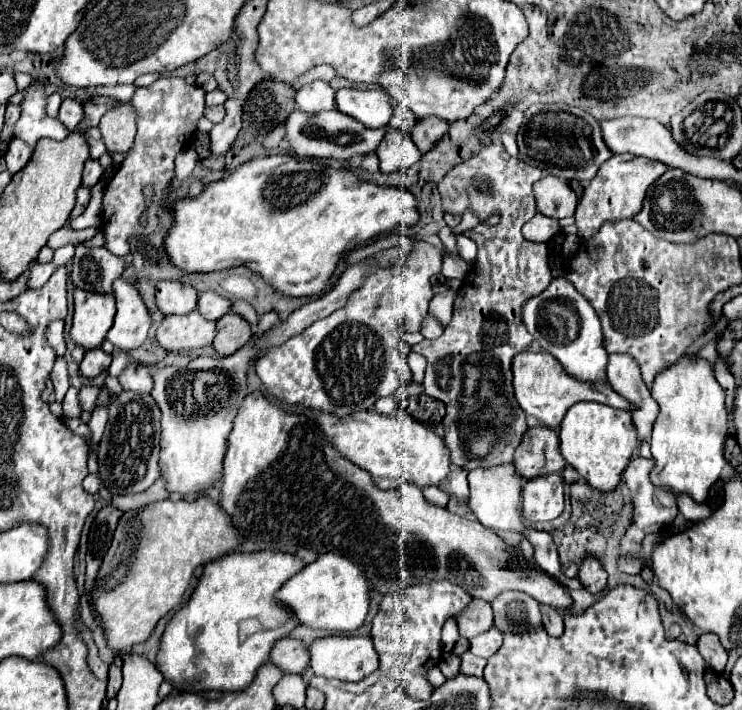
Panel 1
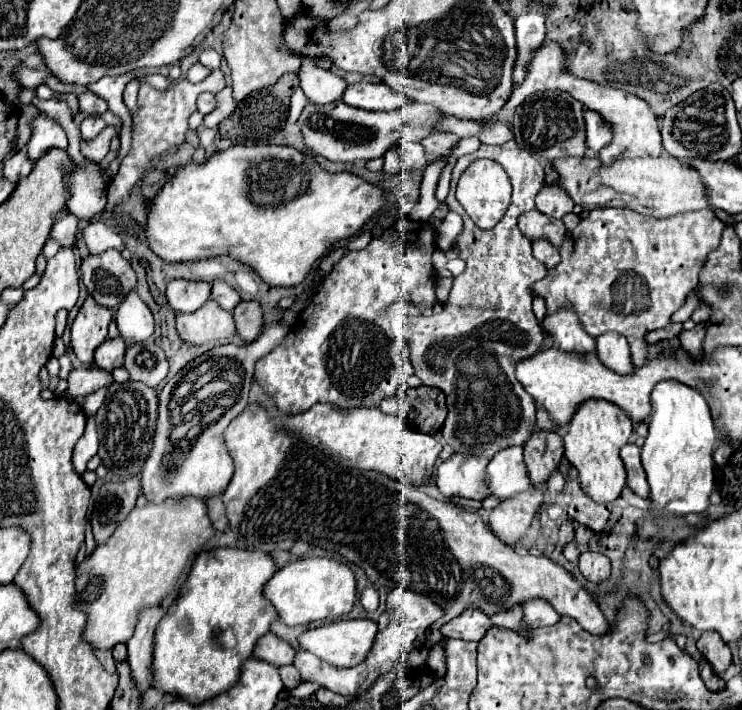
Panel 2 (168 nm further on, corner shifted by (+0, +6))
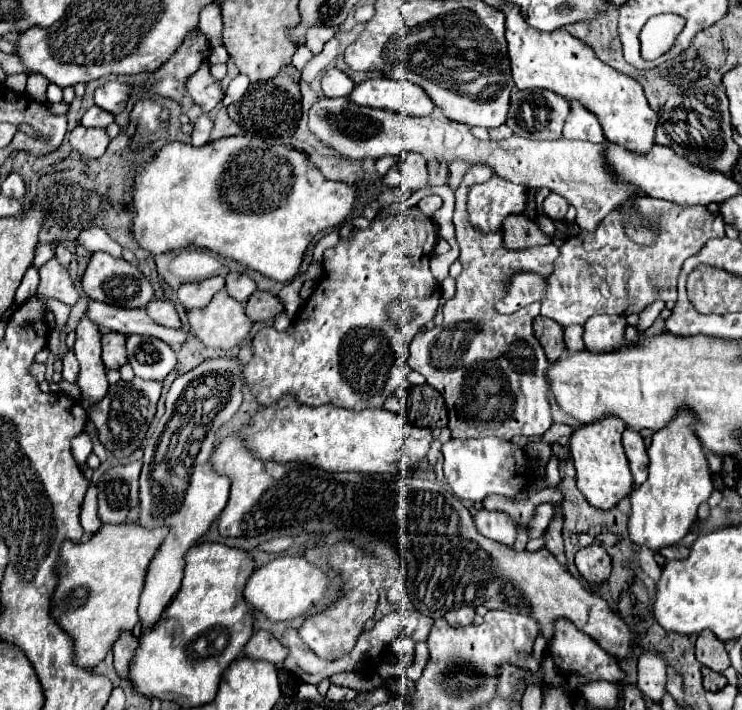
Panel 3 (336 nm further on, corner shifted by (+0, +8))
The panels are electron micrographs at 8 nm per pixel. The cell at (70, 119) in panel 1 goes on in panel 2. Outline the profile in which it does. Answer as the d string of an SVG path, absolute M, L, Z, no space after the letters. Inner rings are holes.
M85 92L85 94L79 96L79 108L83 112L87 112L87 114L99 116L99 114L103 114L107 110L107 102L101 96L93 94L93 92Z

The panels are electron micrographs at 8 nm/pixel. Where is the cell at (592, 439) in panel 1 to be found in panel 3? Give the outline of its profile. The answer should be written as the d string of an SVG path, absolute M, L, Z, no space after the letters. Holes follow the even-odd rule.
M601 418L599 422L577 428L569 438L569 452L577 470L577 488L591 506L601 510L613 508L633 490L633 476L621 446L623 430L625 422L619 422L619 418Z

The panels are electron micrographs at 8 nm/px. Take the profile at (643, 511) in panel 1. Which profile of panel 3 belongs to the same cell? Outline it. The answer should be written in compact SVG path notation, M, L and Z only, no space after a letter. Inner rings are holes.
M627 428L623 432L623 448L625 448L625 456L627 456L629 466L631 466L635 486L639 486L647 480L647 464L649 464L647 450L645 450L641 434Z

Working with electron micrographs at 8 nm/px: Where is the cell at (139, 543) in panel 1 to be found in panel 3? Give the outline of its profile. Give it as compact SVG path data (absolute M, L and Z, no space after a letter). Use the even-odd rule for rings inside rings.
M139 522L103 524L87 542L77 542L77 544L65 542L61 546L63 578L59 578L59 584L51 598L51 616L73 638L75 662L81 668L95 668L105 658L105 654L111 650L115 640L119 640L119 634L133 630L135 624L139 622L137 606L139 606L139 594L143 592L143 586L145 586L147 566L151 564L151 558L157 554L159 546L163 544L163 538L167 536L167 532L169 530L165 526L163 528L145 528Z

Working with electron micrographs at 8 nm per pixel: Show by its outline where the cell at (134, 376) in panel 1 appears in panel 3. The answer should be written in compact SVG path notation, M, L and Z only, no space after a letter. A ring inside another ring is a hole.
M129 336L127 338L129 364L135 370L135 376L143 380L163 382L165 376L175 368L175 352L163 340L145 338L145 336Z

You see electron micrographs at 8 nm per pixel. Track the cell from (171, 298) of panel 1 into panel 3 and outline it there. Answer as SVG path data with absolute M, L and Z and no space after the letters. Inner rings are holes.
M213 276L203 282L193 282L193 284L181 284L177 290L177 298L183 304L183 308L205 308L211 298L225 286L223 276Z

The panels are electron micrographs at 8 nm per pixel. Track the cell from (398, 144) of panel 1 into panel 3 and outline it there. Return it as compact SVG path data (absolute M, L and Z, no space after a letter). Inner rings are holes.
M405 152L405 156L383 176L383 184L407 188L407 190L429 188L429 184L427 184L427 160L423 158L423 154Z

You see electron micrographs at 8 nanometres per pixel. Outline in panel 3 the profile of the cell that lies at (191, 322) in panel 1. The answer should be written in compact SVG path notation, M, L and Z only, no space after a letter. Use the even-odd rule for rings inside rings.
M225 290L217 292L205 308L189 310L187 320L195 338L205 346L223 350L237 346L253 326L243 312L243 304L233 300Z

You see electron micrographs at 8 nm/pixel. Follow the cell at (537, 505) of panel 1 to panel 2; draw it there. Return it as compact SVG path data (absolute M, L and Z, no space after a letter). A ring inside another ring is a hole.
M531 488L523 494L513 496L511 500L501 502L489 514L489 528L499 536L499 540L507 546L515 546L525 536L531 520L537 516L539 506L543 502L543 494L539 488Z

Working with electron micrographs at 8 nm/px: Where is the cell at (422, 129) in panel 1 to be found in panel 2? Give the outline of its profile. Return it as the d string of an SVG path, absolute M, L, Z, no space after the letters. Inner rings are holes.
M441 132L441 134L435 134L435 136L429 136L427 140L423 140L423 148L425 152L431 156L431 160L439 160L439 156L443 158L447 154L449 148L453 148L453 144L457 142L457 136L455 134L447 134L447 132Z

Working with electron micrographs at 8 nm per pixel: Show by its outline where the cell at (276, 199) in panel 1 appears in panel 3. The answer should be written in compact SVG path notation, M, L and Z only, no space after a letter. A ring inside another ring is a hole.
M229 136L229 138L219 138L219 140L213 140L201 148L195 148L191 144L181 144L181 142L173 142L173 144L167 144L163 146L161 152L157 152L157 156L143 166L143 170L137 172L137 178L135 178L135 190L133 190L133 208L135 208L135 218L133 218L133 236L135 240L139 242L139 246L143 246L145 250L149 250L151 254L165 254L165 252L171 252L171 250L181 250L181 248L187 248L187 246L195 246L195 248L207 248L207 250L213 250L221 256L227 256L227 258L233 258L237 260L239 264L271 278L271 280L277 280L277 282L291 282L295 278L295 274L299 272L299 266L303 262L303 254L307 250L307 246L311 244L311 240L321 234L321 232L327 232L327 230L333 230L337 226L341 226L353 212L355 208L355 190L345 184L345 182L333 182L333 180L327 180L319 170L317 166L307 158L307 154L291 148L291 146L269 146L257 138L247 138L247 136Z

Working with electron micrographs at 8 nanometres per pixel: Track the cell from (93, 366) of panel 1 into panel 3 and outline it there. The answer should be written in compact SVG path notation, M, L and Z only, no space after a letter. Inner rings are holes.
M107 332L103 334L103 364L107 370L119 370L127 364L127 350L125 350L125 336Z

